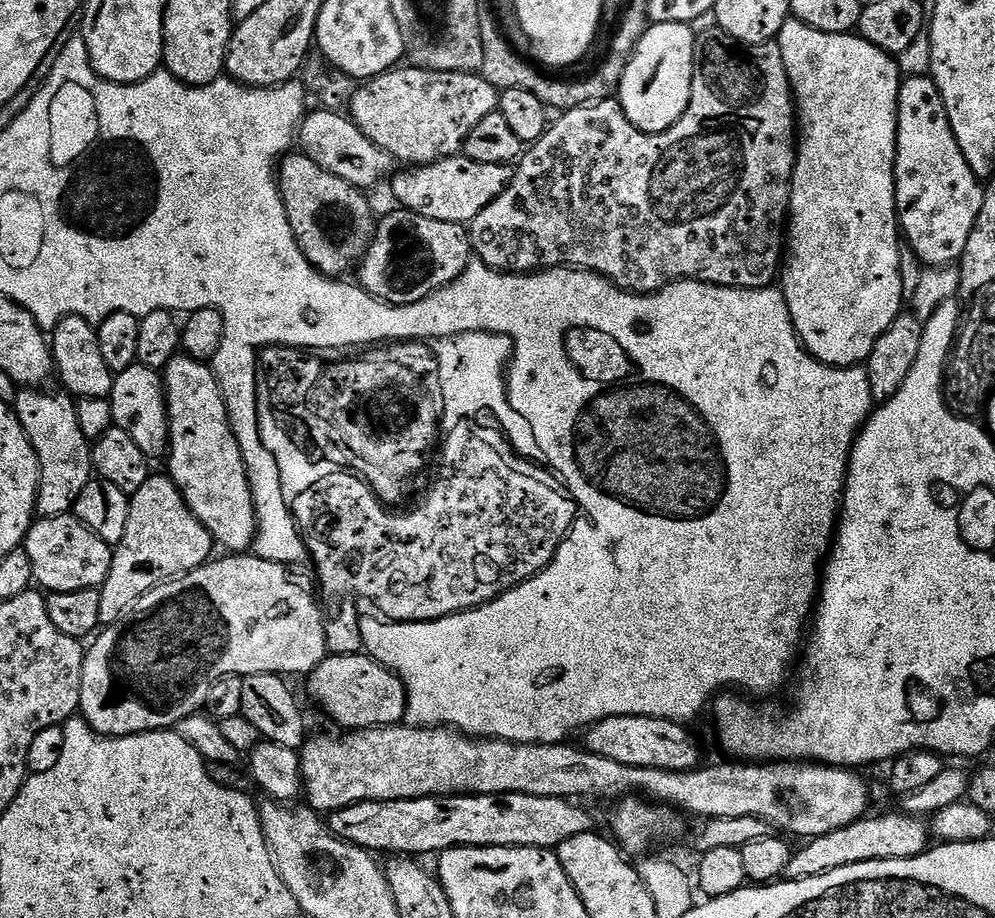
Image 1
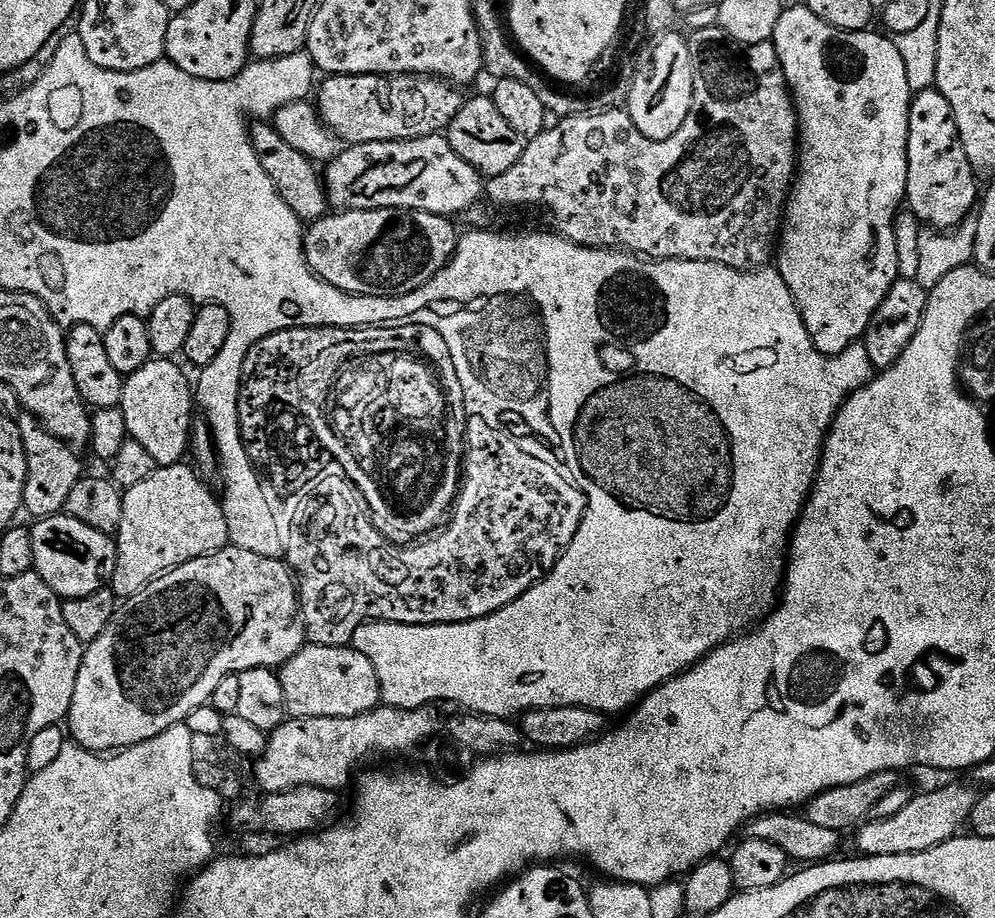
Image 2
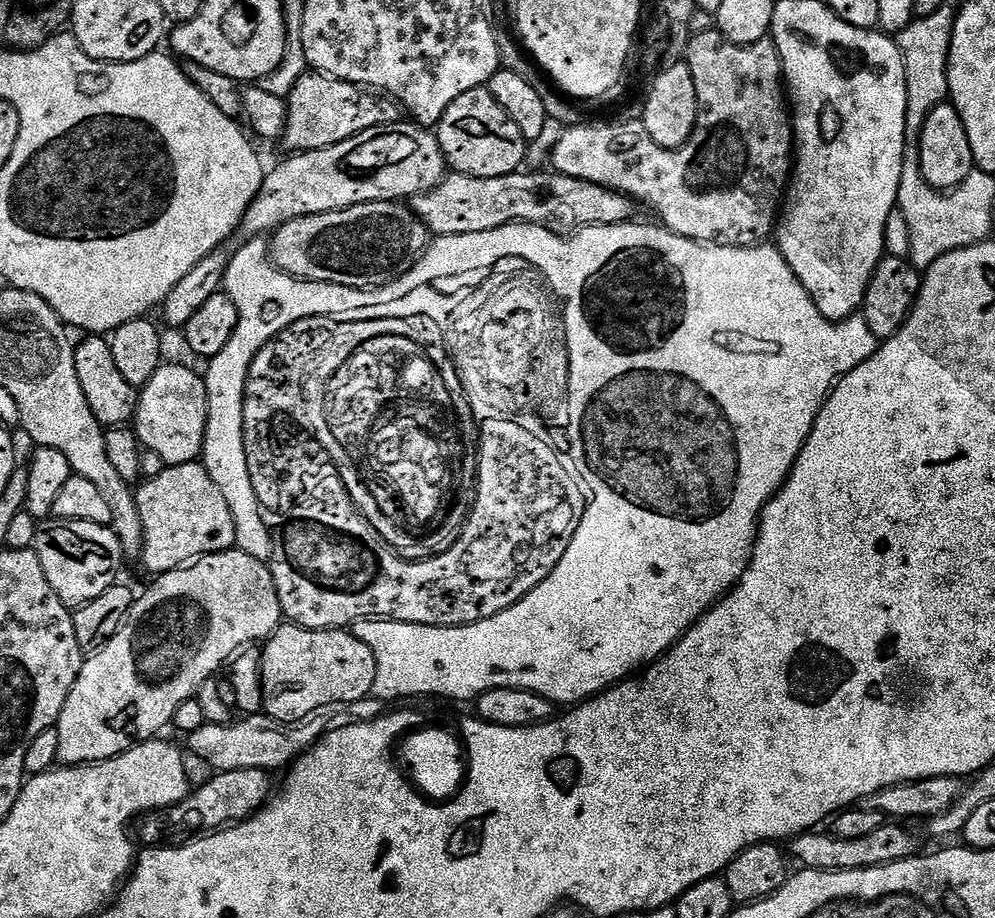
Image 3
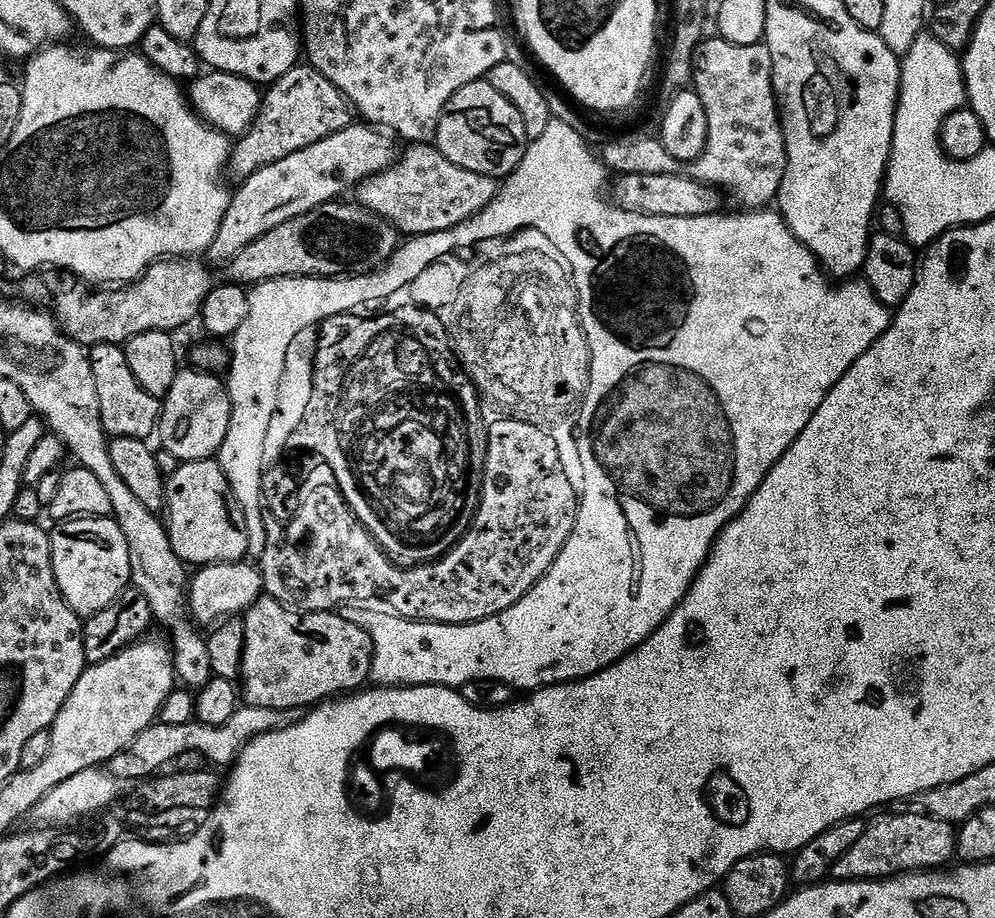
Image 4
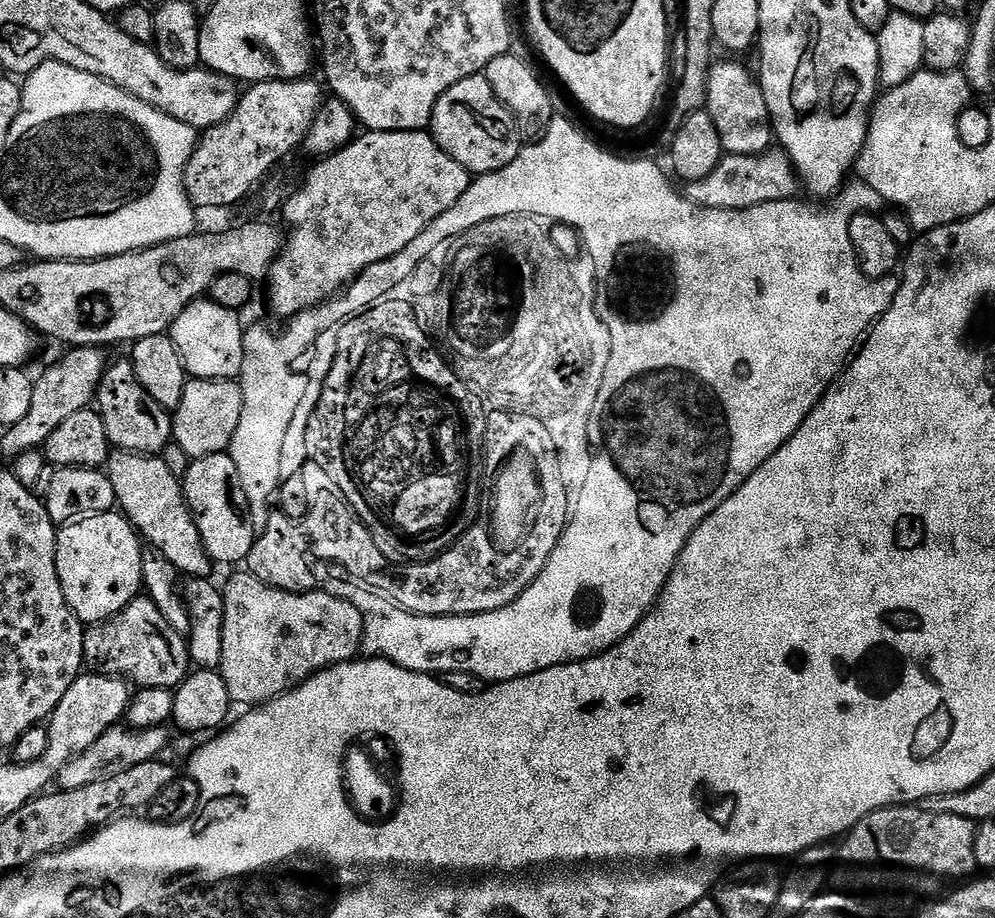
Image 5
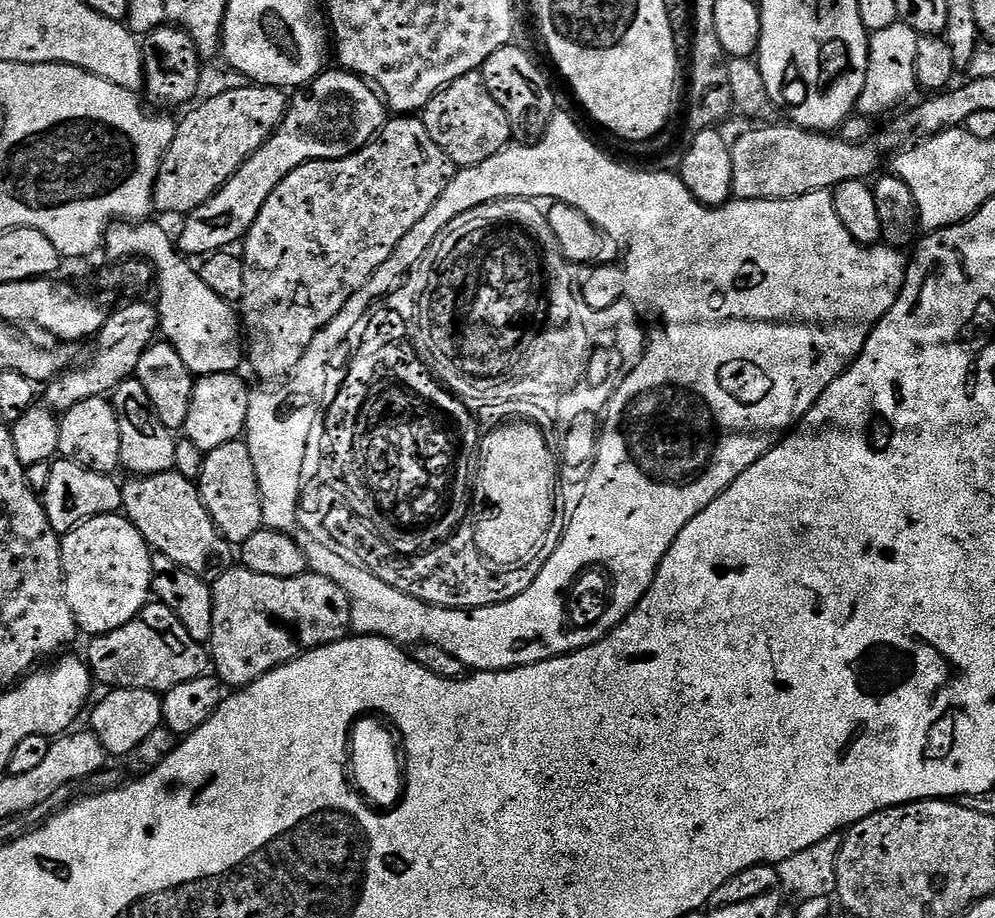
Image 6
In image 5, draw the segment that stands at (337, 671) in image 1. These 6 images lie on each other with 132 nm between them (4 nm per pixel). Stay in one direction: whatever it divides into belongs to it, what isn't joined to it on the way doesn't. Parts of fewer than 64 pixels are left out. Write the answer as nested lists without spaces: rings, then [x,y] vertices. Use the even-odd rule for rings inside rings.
[[[236,570],[228,580],[228,585],[223,585],[224,594],[224,630],[222,636],[222,662],[218,669],[221,678],[226,682],[226,690],[230,690],[230,698],[233,705],[248,704],[244,706],[259,706],[267,704],[270,700],[277,700],[290,688],[296,688],[304,680],[309,680],[315,672],[320,672],[323,668],[332,668],[335,664],[345,664],[347,660],[355,660],[361,655],[364,642],[364,619],[354,606],[351,600],[343,595],[331,596],[328,592],[313,590],[311,592],[287,592],[286,590],[271,588],[266,582],[262,582],[258,577],[252,575],[247,570]]]

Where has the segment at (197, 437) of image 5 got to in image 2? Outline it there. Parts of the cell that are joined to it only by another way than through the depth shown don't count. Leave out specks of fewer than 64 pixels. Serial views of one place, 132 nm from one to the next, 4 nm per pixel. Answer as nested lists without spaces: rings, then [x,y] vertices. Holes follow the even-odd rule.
[[[172,358],[148,360],[146,366],[142,366],[142,370],[134,370],[134,374],[126,377],[120,399],[119,408],[126,418],[126,430],[129,437],[138,441],[154,457],[154,462],[161,468],[181,463],[189,455],[194,427],[192,415],[197,415],[198,412],[193,381],[191,379],[188,381],[187,374],[176,363],[177,361]]]

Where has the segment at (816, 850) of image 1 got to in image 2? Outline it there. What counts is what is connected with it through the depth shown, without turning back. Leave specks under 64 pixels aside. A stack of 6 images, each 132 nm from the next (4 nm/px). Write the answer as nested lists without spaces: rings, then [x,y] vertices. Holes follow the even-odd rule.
[[[948,784],[933,792],[913,795],[910,806],[905,806],[894,818],[869,819],[855,829],[856,848],[861,857],[901,856],[918,854],[953,839],[960,828],[969,823],[978,795],[975,787],[964,784]]]

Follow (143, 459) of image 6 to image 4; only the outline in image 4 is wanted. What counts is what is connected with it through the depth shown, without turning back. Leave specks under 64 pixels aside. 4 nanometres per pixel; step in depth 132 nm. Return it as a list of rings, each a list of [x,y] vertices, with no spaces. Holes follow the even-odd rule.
[[[93,344],[88,361],[94,370],[94,386],[98,390],[98,410],[102,414],[102,426],[109,437],[138,438],[148,440],[157,435],[160,427],[161,401],[146,394],[138,386],[138,378],[126,363],[126,354],[119,344]]]

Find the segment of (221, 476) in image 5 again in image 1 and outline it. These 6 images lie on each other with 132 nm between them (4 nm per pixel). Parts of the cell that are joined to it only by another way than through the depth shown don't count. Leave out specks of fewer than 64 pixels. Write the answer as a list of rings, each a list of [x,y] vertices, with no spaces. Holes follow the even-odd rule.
[[[167,474],[149,475],[142,490],[138,490],[128,501],[130,515],[126,517],[126,531],[122,542],[114,546],[110,574],[106,574],[100,585],[100,623],[107,626],[121,620],[150,590],[177,576],[184,576],[207,564],[213,555],[214,541],[211,534],[194,518],[190,506],[182,498],[178,486]]]

